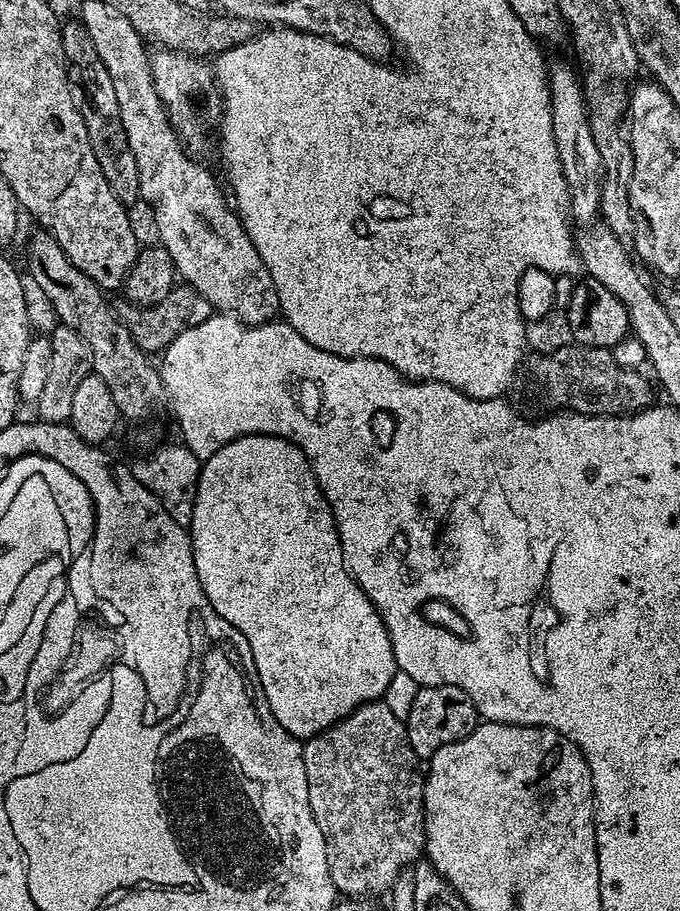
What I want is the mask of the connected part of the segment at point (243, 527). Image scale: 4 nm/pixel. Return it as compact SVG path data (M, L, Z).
M240 436L219 448L210 459L203 461L200 480L197 482L196 501L193 504L190 543L196 577L206 594L208 604L224 619L225 624L230 625L242 637L256 678L264 691L264 703L270 706L274 718L288 733L297 738L314 737L338 721L345 720L354 709L383 697L380 695L391 686L392 679L398 676L388 628L384 625L384 617L368 601L368 595L356 585L348 569L344 567L344 555L340 549L340 536L336 533L336 519L332 517L332 508L312 473L306 454L298 445L291 444L281 436Z

